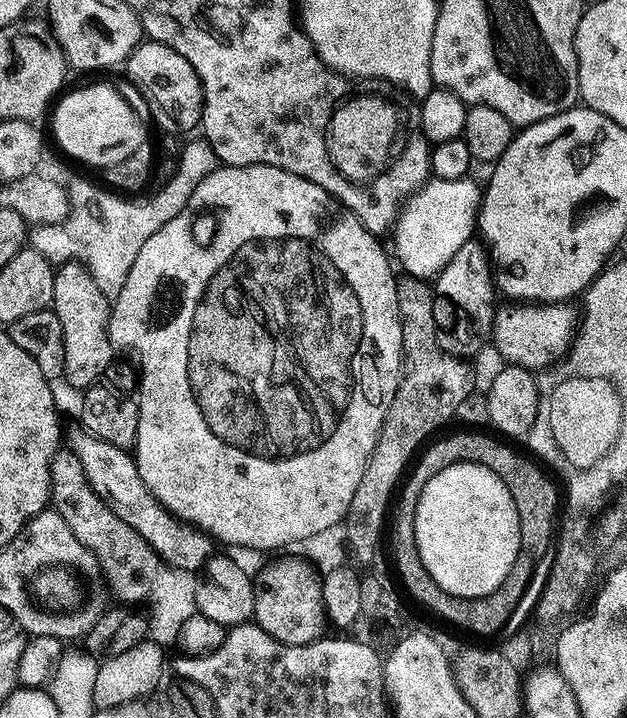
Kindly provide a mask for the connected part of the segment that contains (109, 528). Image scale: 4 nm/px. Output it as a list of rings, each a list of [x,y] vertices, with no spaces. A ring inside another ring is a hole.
[[[61,450],[52,459],[52,495],[51,507],[62,518],[66,518],[66,526],[74,530],[74,538],[86,546],[98,558],[100,571],[106,581],[107,587],[120,600],[136,606],[136,603],[147,601],[150,586],[154,577],[162,566],[157,552],[149,546],[146,538],[134,530],[134,526],[126,526],[122,518],[118,518],[116,511],[105,502],[86,478],[86,470],[76,455],[70,450]]]

